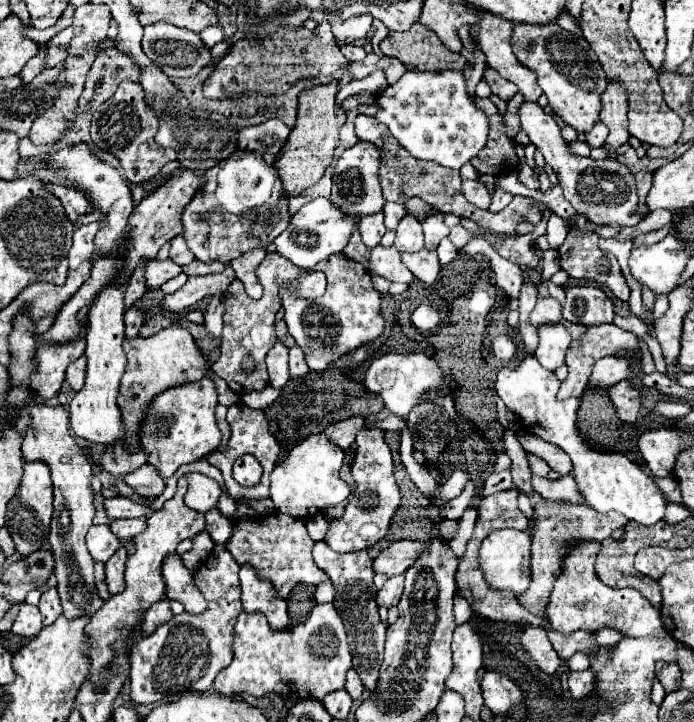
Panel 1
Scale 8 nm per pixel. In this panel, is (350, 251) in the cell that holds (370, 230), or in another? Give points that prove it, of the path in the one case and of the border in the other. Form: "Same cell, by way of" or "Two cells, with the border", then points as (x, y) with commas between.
Two cells, with the border (357, 229), (359, 230), (360, 236), (362, 237), (363, 243), (365, 243), (366, 248), (369, 248), (371, 250)

